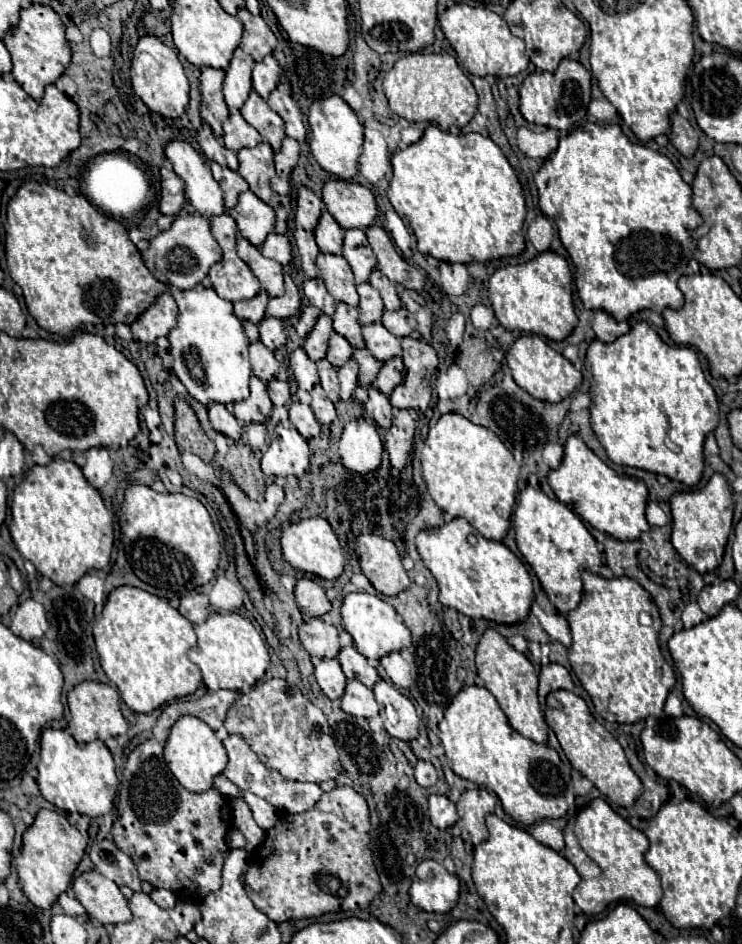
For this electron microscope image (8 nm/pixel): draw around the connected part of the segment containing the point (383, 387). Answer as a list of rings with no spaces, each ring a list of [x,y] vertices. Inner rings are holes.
[[[393,357],[393,359],[389,359],[389,361],[385,361],[385,363],[381,365],[379,375],[377,375],[377,379],[375,379],[373,385],[375,385],[379,391],[383,391],[385,395],[389,395],[389,393],[401,383],[403,371],[405,371],[403,359],[401,359],[401,357]]]

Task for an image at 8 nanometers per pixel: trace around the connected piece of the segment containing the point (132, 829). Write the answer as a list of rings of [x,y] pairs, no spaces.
[[[215,691],[213,695],[205,693],[197,701],[169,703],[157,719],[151,739],[129,753],[117,789],[119,805],[111,829],[115,845],[131,855],[143,881],[149,881],[155,889],[171,889],[183,899],[203,899],[221,887],[221,869],[229,857],[225,835],[231,809],[215,787],[203,793],[187,791],[165,765],[163,747],[173,723],[181,715],[195,715],[217,731],[233,699],[235,691]]]

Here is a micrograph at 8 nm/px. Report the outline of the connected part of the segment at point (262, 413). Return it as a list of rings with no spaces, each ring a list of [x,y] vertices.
[[[251,375],[251,395],[243,401],[233,403],[233,415],[245,423],[265,423],[273,403],[267,395],[267,387],[261,379]]]

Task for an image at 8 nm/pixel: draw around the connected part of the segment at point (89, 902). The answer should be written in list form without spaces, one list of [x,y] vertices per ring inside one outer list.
[[[89,871],[75,877],[73,891],[81,905],[87,909],[89,917],[101,925],[117,925],[131,919],[129,901],[123,897],[115,881],[105,879],[97,871]]]

